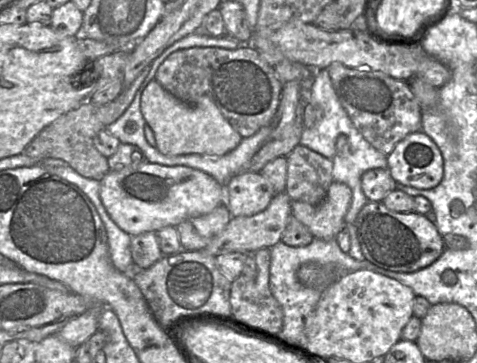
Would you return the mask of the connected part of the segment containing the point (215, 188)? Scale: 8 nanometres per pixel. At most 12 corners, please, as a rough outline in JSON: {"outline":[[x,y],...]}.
{"outline":[[183,165],[111,171],[100,197],[129,235],[226,203],[225,185]]}

